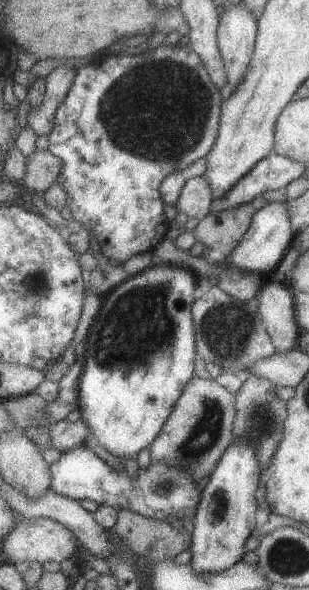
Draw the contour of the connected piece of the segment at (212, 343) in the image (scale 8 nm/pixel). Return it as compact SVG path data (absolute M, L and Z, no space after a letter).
M217 285L210 286L194 303L193 316L197 326L197 350L200 363L214 364L222 368L225 373L242 377L256 360L268 358L275 353L274 345L258 314L256 298L236 300L226 292L222 292Z

